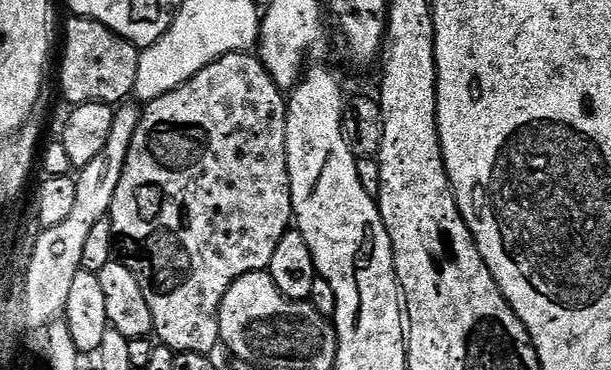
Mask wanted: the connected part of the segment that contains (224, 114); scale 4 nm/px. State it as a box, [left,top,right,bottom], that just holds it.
[110,52,293,354]

